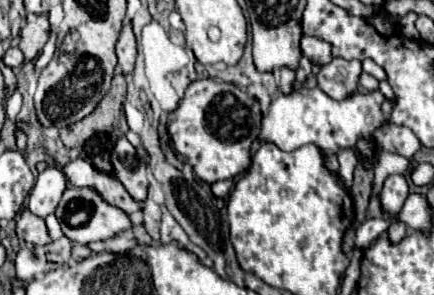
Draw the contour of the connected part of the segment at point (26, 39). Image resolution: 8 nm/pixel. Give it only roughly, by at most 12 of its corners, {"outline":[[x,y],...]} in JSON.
{"outline":[[48,16],[26,22],[20,50],[34,60],[48,40]]}

